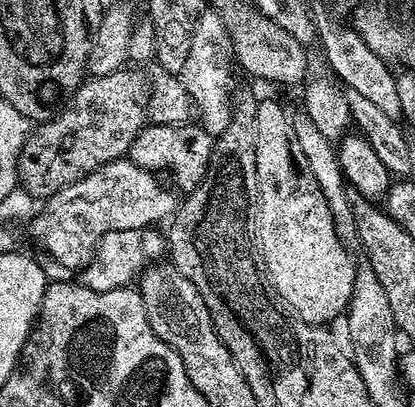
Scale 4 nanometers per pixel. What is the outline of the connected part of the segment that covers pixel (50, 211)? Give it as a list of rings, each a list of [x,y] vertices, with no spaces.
[[[130,159],[110,161],[82,177],[77,183],[73,183],[54,193],[52,197],[46,198],[33,218],[33,224],[30,226],[30,228],[32,227],[31,237],[44,249],[42,252],[53,258],[56,263],[71,271],[80,271],[94,259],[99,240],[109,231],[155,227],[160,224],[158,221],[165,220],[164,222],[166,222],[177,209],[177,197],[175,201],[174,196],[176,197],[176,194],[172,190],[162,189],[157,185],[152,170],[137,167]]]

